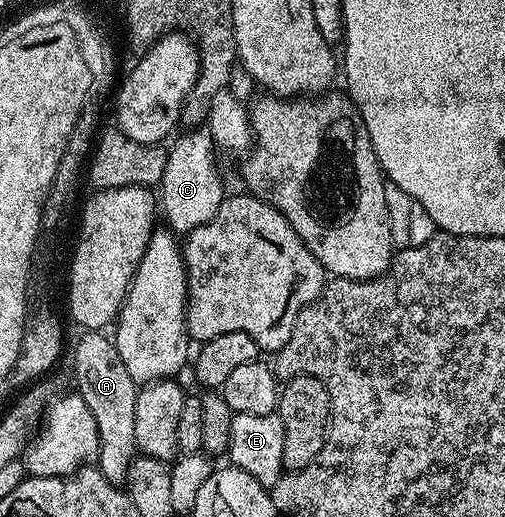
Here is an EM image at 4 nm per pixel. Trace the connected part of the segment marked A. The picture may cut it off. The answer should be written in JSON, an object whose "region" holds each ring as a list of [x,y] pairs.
{"region":[[[98,330],[81,333],[74,348],[74,376],[78,379],[77,395],[84,398],[92,418],[96,418],[98,431],[98,455],[96,466],[114,484],[121,485],[126,479],[128,468],[136,455],[136,398],[139,385],[134,383],[132,374],[120,362],[113,339]]]}

